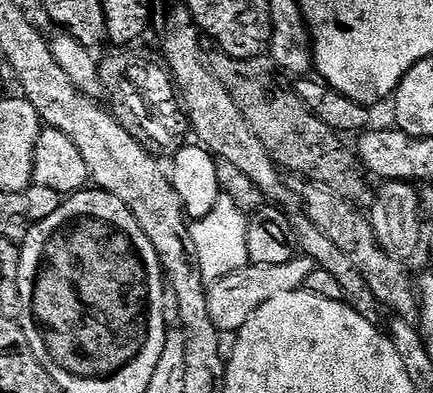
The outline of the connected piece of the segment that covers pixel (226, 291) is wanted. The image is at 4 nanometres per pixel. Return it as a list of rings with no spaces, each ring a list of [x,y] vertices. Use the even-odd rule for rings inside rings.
[[[295,256],[286,261],[255,263],[243,266],[226,276],[218,277],[213,282],[214,285],[211,288],[208,287],[207,304],[222,333],[236,333],[247,324],[252,314],[271,298],[275,298],[279,294],[300,291],[306,285],[304,283],[317,270],[314,259],[306,256]]]

